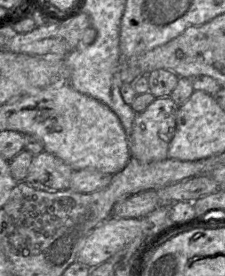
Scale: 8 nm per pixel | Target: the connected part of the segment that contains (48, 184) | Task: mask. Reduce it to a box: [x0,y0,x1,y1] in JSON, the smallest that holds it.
[25,151,74,192]

